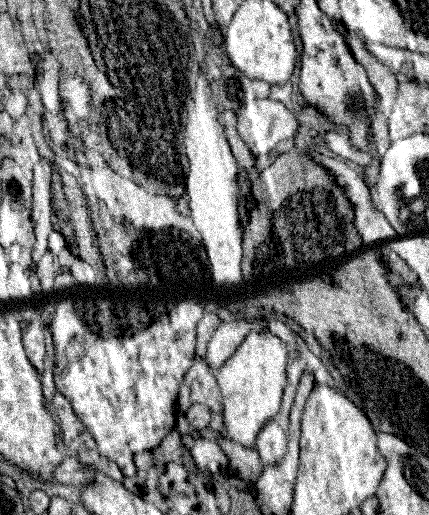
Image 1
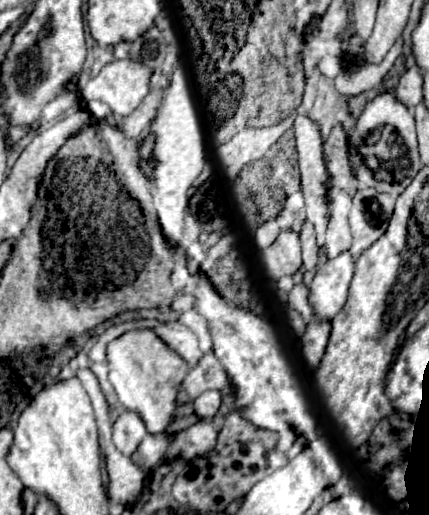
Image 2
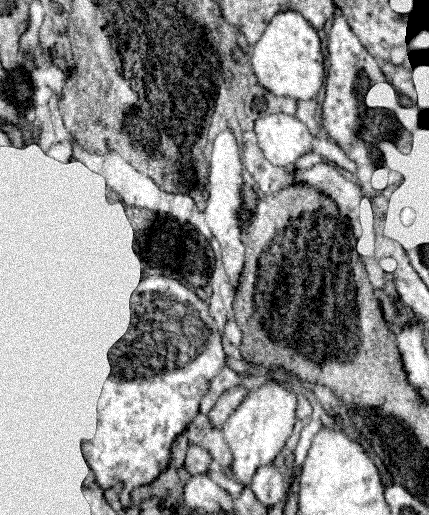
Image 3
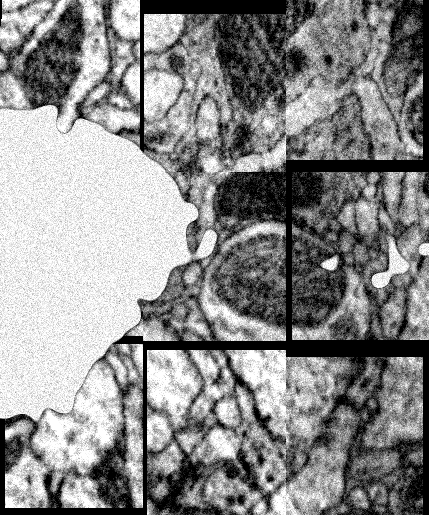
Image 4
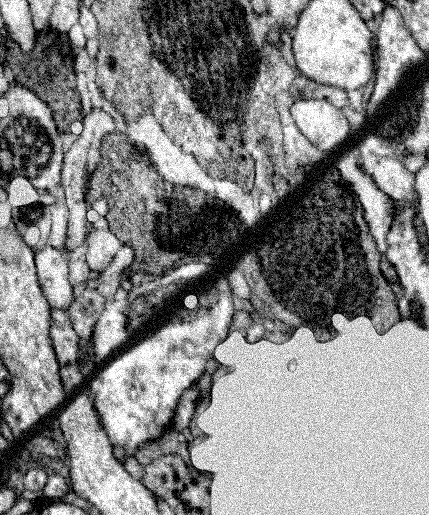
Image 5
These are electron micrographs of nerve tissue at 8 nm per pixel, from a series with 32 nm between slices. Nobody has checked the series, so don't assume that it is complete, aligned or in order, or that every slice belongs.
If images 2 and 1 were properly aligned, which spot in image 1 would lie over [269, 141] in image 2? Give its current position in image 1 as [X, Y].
[76, 174]

